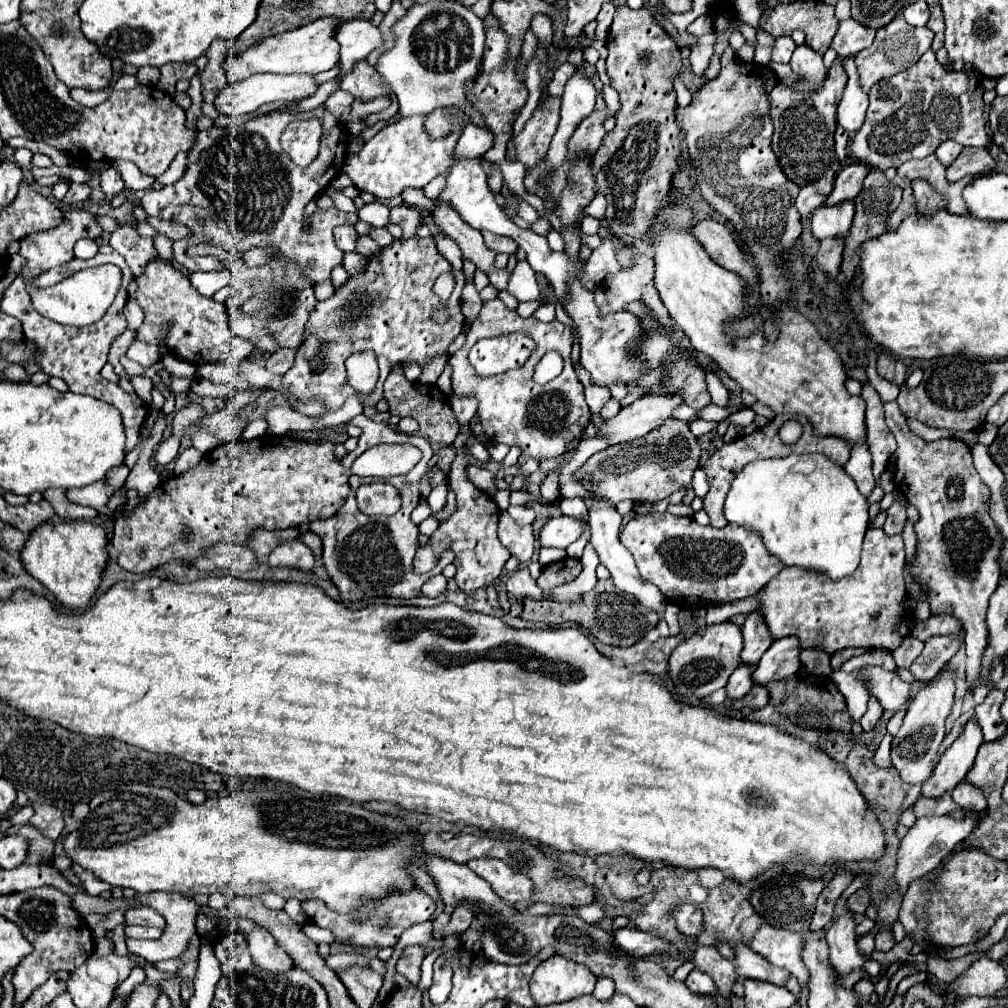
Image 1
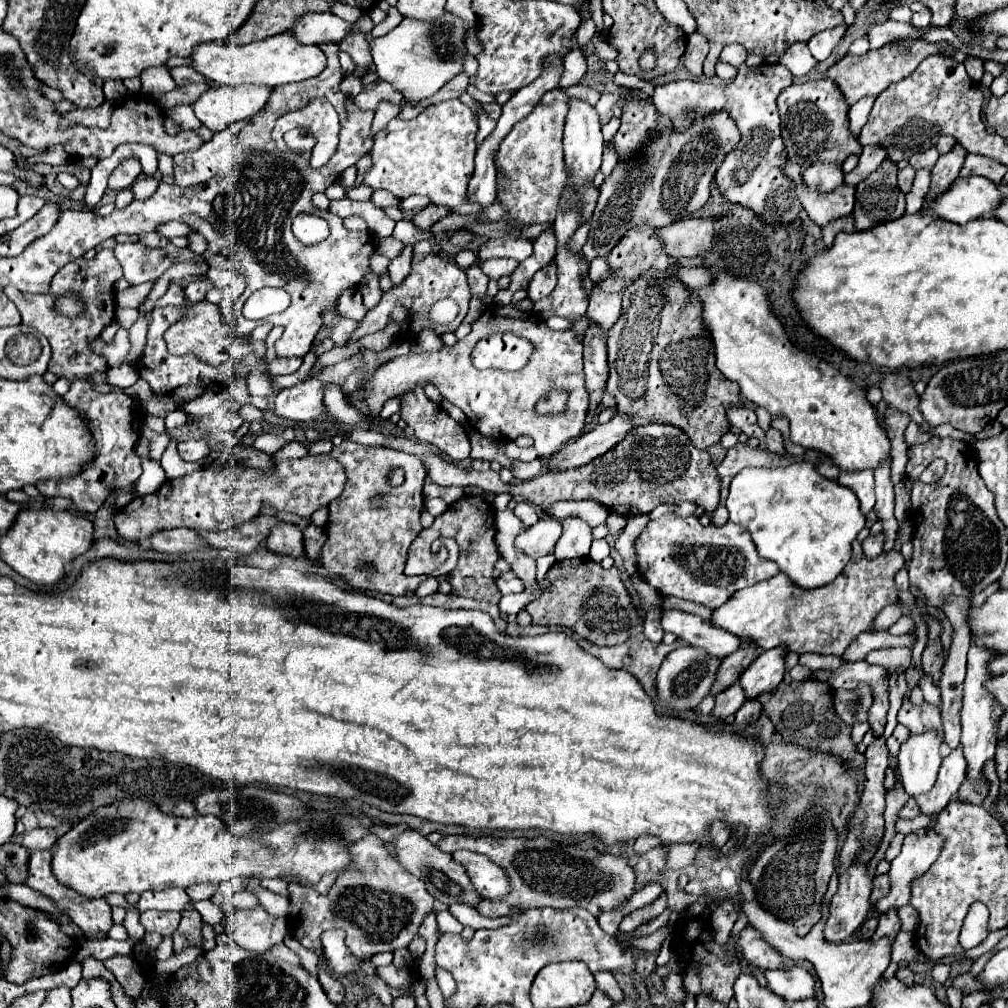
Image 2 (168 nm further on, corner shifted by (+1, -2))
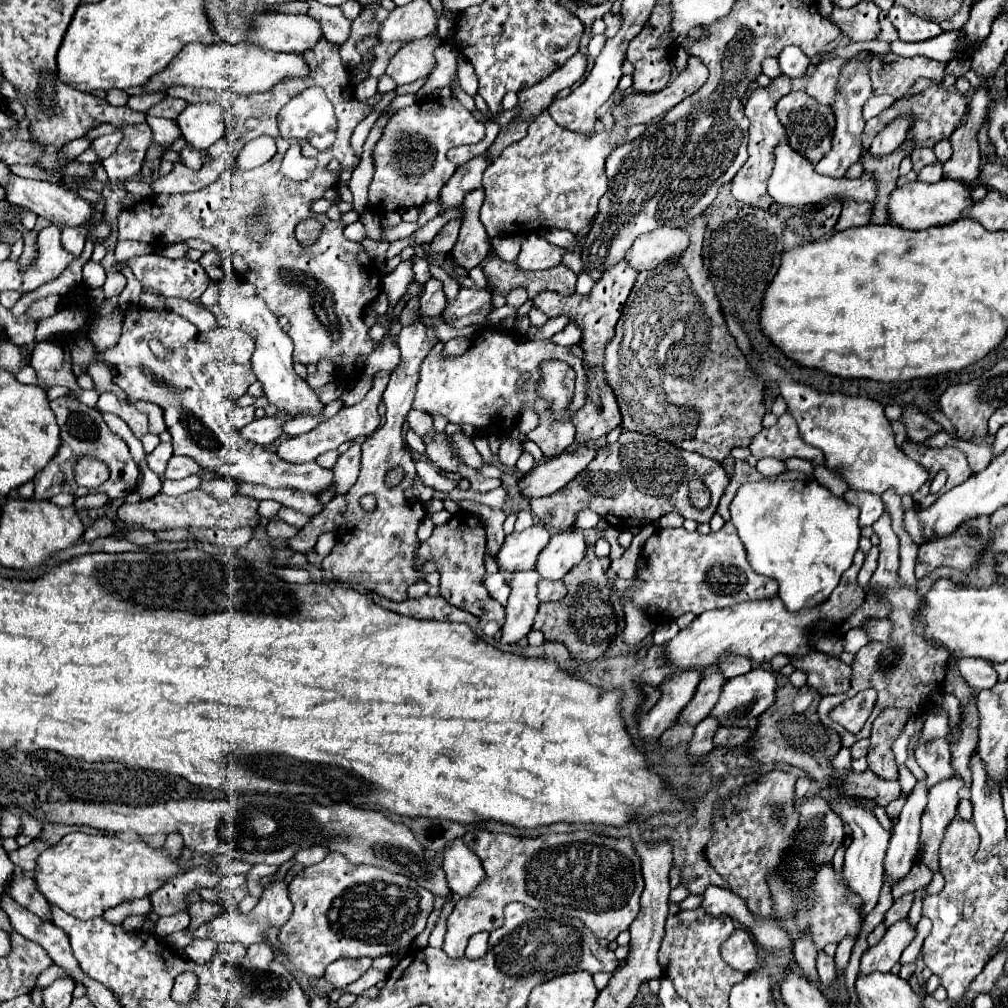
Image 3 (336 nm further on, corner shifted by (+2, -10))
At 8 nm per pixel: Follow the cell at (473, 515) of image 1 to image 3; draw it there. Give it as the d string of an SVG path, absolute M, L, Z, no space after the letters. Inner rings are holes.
M468 511L456 513L446 525L434 527L428 541L418 549L420 561L434 561L440 573L440 595L454 607L476 615L480 621L496 621L504 625L504 607L496 603L484 587L484 553L486 553L486 533L482 519Z

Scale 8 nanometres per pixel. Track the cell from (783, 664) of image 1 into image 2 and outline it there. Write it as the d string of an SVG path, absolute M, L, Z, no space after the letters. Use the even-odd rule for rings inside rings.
M775 647L769 651L763 651L739 677L739 683L747 695L747 699L759 697L763 691L773 691L781 681L787 671L785 667L785 655L787 649Z

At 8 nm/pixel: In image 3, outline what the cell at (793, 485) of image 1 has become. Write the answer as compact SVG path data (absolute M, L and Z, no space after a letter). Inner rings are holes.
M818 481L744 483L730 503L732 523L742 539L748 563L760 575L778 581L778 597L788 611L824 603L858 549L858 509L830 493Z

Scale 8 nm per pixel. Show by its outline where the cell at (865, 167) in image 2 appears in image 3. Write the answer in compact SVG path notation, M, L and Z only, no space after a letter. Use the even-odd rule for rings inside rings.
M908 115L896 117L890 125L886 125L876 135L876 139L872 141L872 147L868 149L868 153L870 155L888 155L888 153L892 153L894 149L898 149L906 141L908 129L912 129L912 117L908 117Z

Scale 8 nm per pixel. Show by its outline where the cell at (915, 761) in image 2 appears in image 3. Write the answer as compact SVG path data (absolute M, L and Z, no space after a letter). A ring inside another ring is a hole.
M918 781L914 791L908 795L906 805L890 831L890 845L884 857L884 875L890 885L904 879L910 873L916 855L918 855L918 835L920 835L920 817L928 801L926 781Z

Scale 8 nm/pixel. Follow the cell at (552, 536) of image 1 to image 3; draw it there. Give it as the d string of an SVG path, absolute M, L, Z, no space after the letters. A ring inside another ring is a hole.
M532 525L522 533L512 533L504 539L496 553L498 569L502 571L524 571L534 569L540 551L550 541L550 533L544 525Z

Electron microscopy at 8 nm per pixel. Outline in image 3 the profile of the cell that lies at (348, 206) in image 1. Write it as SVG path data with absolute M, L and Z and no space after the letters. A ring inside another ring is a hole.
M356 221L356 223L352 223L352 225L348 225L348 227L344 227L344 237L346 239L350 239L350 241L362 241L362 239L366 239L366 235L364 235L364 225L360 223L360 221Z

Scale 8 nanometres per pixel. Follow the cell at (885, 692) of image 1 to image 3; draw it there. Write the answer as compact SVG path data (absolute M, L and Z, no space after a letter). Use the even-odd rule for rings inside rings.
M934 739L926 745L920 745L914 753L918 765L926 771L928 779L926 779L926 785L928 789L932 785L936 785L938 781L944 781L944 779L950 779L954 775L954 769L950 765L950 743L948 739Z

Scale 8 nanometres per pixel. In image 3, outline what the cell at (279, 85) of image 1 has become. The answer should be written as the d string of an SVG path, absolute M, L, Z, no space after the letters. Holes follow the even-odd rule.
M216 103L188 105L176 119L182 137L196 149L208 149L216 139L224 137L224 121L216 119Z

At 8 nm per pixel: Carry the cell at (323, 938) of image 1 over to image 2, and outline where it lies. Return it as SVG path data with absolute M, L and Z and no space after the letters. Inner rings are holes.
M341 929L325 931L321 935L321 943L323 943L323 953L327 959L327 965L333 975L345 977L345 975L351 975L359 969L361 961L349 953L349 949L345 945L345 935Z

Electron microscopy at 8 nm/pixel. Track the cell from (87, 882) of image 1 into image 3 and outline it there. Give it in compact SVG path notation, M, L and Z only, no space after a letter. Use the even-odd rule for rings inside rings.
M50 965L50 969L46 969L44 973L40 973L40 977L36 979L36 985L34 985L34 989L32 989L30 993L38 991L38 989L44 989L44 987L50 985L52 981L56 981L58 975L68 975L68 973L66 973L64 969L60 969L60 967L56 967L56 965Z

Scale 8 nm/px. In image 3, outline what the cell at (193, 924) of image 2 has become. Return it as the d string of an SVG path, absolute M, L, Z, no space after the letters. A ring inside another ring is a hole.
M200 899L200 901L194 901L194 903L188 905L188 913L190 913L190 917L192 917L188 929L196 929L196 927L200 927L202 923L206 923L206 921L214 919L216 915L220 915L220 913L222 913L222 905L218 905L218 903L208 903L208 901L202 901L202 899Z

